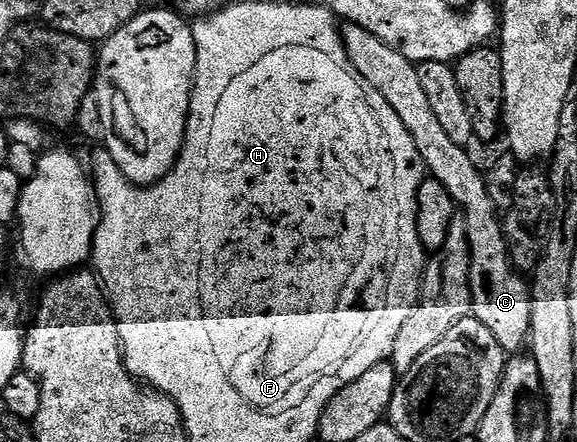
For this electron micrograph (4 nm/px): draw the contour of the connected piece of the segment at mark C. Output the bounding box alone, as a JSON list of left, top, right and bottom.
[343,23,531,352]

